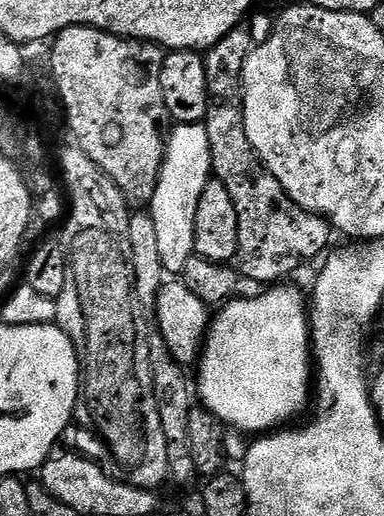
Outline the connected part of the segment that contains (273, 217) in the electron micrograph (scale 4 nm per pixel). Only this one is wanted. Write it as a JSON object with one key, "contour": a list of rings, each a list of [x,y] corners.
{"contour":[[[244,25],[236,26],[223,40],[214,46],[208,47],[204,55],[207,68],[207,84],[209,85],[209,115],[205,117],[204,127],[207,140],[211,140],[211,160],[213,161],[213,174],[224,184],[227,192],[231,192],[231,200],[235,200],[235,212],[239,216],[239,248],[237,249],[236,265],[242,279],[261,284],[275,284],[285,280],[292,270],[297,270],[304,264],[305,258],[324,255],[330,249],[329,237],[335,234],[326,218],[304,210],[275,180],[275,176],[265,169],[257,153],[253,150],[251,140],[247,140],[245,131],[245,108],[243,105],[243,91],[241,88],[241,74],[245,71],[245,57],[253,51],[255,38],[245,31]]]}

